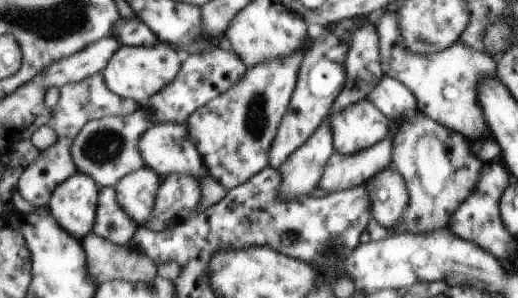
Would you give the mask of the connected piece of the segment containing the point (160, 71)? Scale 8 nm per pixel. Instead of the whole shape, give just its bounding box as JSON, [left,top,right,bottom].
[102,41,182,105]

